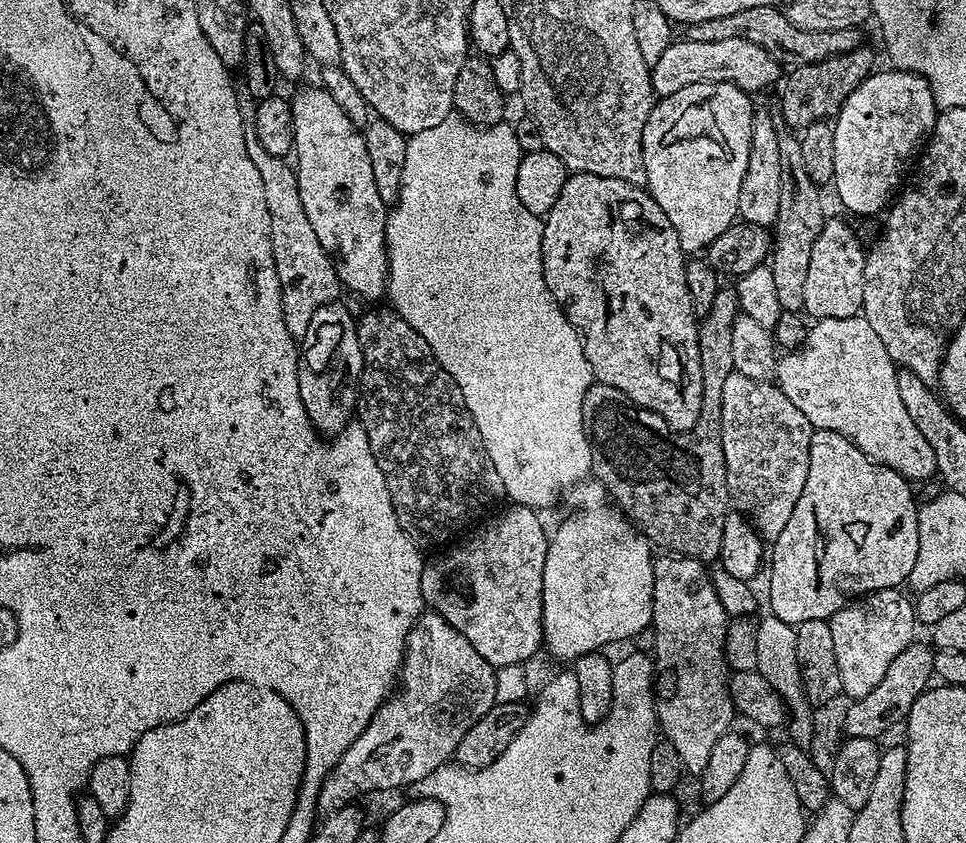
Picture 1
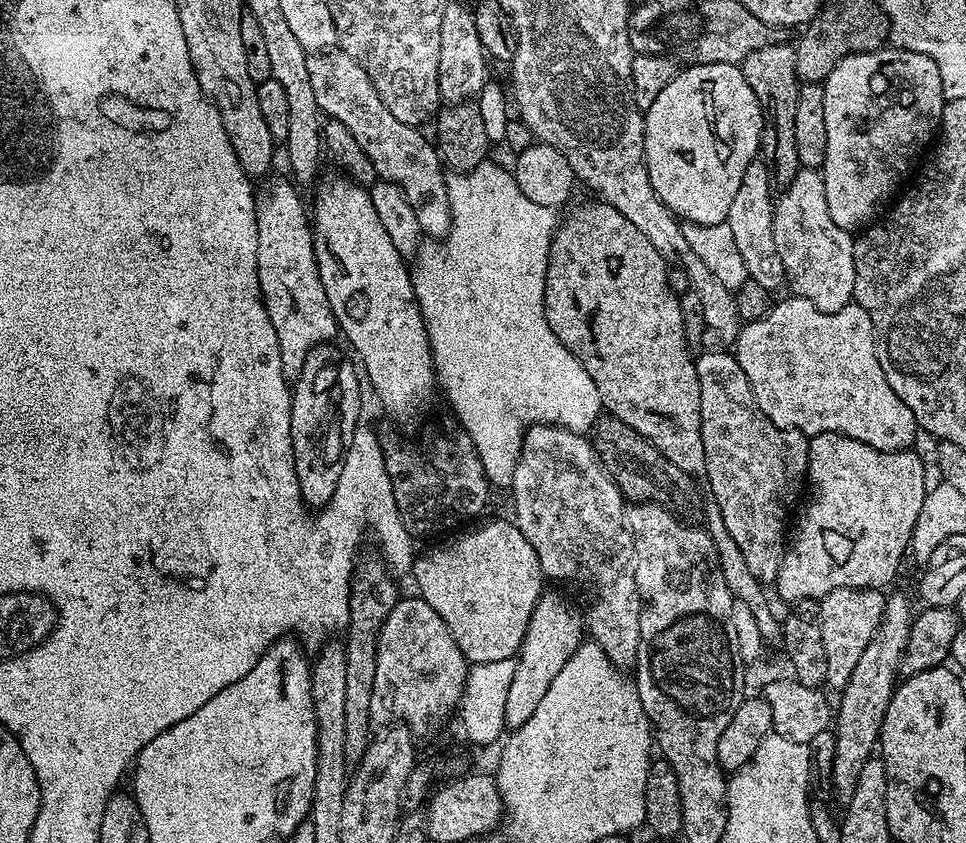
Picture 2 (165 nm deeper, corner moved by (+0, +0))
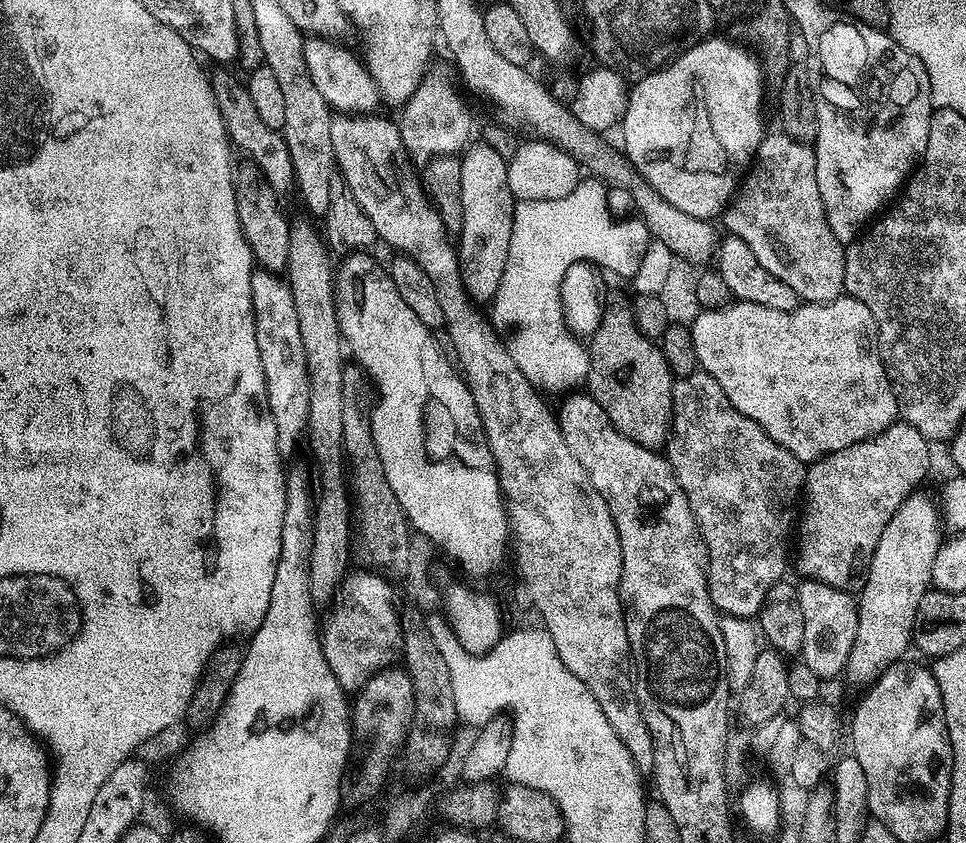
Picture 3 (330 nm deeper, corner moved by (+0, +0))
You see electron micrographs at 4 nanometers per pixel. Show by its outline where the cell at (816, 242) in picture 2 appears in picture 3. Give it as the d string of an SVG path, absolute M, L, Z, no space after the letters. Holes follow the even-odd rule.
M776 130L776 133L765 135L764 140L760 143L760 148L756 152L756 159L752 161L752 167L748 169L745 177L740 182L739 188L736 190L732 203L724 209L722 213L722 221L728 227L727 231L731 235L742 238L744 242L752 250L754 256L758 258L758 262L762 262L762 266L766 266L766 270L770 270L770 274L774 274L776 278L782 282L786 282L786 286L790 286L790 290L794 290L794 294L798 294L801 301L809 304L825 304L831 300L836 300L844 292L844 250L845 245L840 243L838 238L834 238L834 230L830 230L830 222L826 222L826 210L822 206L822 194L818 194L818 178L816 177L816 150L812 144L803 144L794 138L790 138L782 130Z

